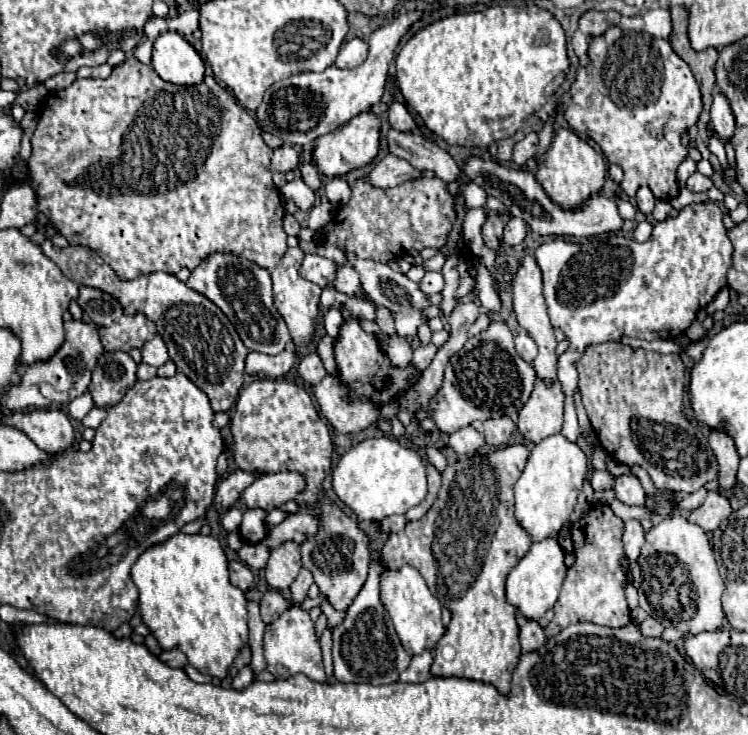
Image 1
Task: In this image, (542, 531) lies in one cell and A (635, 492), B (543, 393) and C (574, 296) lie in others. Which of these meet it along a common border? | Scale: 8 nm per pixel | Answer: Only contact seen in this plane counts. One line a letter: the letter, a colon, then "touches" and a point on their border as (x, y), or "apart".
A: apart
B: touches (544, 438)
C: touches (567, 438)

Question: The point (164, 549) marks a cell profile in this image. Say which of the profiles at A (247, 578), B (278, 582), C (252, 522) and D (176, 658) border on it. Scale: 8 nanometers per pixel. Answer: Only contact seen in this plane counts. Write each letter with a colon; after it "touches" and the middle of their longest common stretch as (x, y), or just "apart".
A: touches (231, 582)
B: apart
C: apart
D: touches (179, 650)

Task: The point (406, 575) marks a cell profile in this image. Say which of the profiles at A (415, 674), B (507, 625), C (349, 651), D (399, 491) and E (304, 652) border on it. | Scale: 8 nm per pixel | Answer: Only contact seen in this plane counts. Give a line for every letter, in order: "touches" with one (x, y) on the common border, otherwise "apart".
A: touches (422, 651)
B: touches (422, 578)
C: touches (390, 616)
D: apart
E: apart

